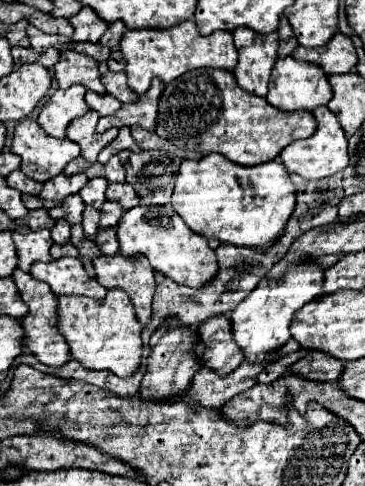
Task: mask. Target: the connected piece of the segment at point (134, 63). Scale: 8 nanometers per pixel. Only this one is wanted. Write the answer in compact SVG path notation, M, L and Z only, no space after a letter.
M183 21L171 29L143 29L143 31L125 31L121 39L121 55L125 59L125 73L129 87L143 95L153 77L159 77L163 83L171 83L181 73L213 67L213 69L233 69L237 65L237 49L233 45L233 35L229 31L215 31L207 37L199 35L193 21Z

